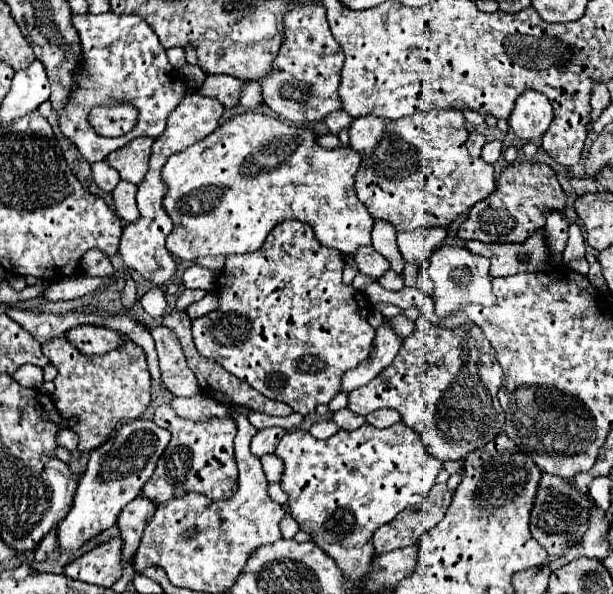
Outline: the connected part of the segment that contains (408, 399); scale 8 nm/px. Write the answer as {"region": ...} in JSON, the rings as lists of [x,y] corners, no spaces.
{"region":[[[424,316],[416,320],[416,330],[402,342],[402,348],[390,368],[376,376],[370,384],[348,394],[348,408],[356,414],[370,414],[378,408],[394,408],[400,412],[402,422],[414,428],[426,446],[426,450],[438,460],[462,460],[466,454],[486,446],[504,428],[504,410],[498,404],[498,390],[502,386],[502,368],[496,360],[496,352],[484,338],[476,324],[458,328],[438,328]]]}

